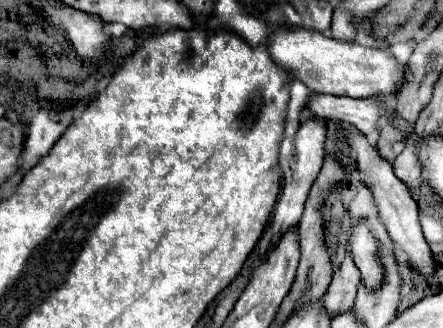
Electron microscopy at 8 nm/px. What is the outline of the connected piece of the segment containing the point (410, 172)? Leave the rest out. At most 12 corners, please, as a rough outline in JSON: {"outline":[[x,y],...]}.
{"outline":[[411,144],[397,156],[393,170],[407,186],[421,182],[419,160]]}

